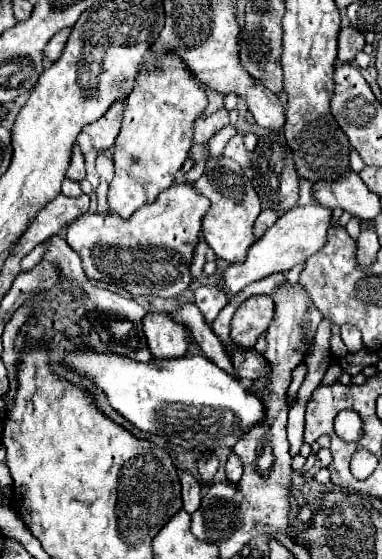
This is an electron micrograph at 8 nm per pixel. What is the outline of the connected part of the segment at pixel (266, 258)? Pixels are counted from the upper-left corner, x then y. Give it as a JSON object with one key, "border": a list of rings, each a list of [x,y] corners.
{"border":[[[320,203],[290,209],[260,237],[260,241],[256,241],[250,247],[248,257],[242,265],[230,265],[228,269],[224,269],[226,283],[222,285],[222,289],[226,291],[226,287],[228,287],[228,295],[236,295],[246,285],[254,283],[256,279],[264,279],[272,273],[290,271],[296,263],[306,261],[310,255],[314,255],[318,249],[324,247],[326,233],[330,227],[332,227],[332,209],[328,209]]]}

